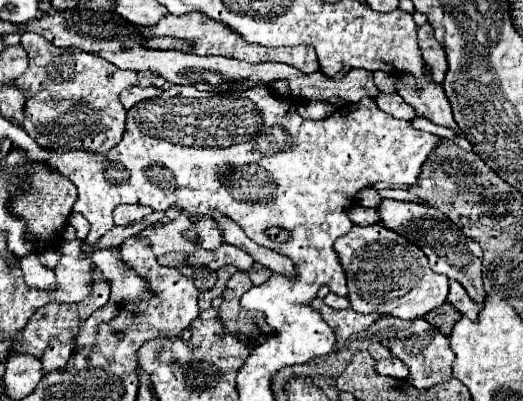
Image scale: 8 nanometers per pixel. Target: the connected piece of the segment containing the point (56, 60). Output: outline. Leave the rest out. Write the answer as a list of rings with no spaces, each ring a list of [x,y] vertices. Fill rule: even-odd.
[[[23,33],[21,45],[29,55],[27,71],[17,79],[27,95],[27,119],[25,131],[39,145],[63,151],[63,149],[89,149],[95,153],[109,151],[121,141],[125,131],[125,107],[119,93],[137,81],[135,71],[125,71],[99,55],[59,49],[37,33]]]

